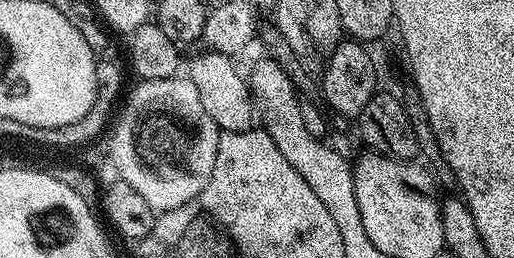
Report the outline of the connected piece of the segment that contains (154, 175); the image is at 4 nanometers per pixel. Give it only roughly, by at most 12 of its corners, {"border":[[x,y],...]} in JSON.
{"border":[[189,76],[139,80],[117,176],[155,214],[212,179],[220,130]]}

